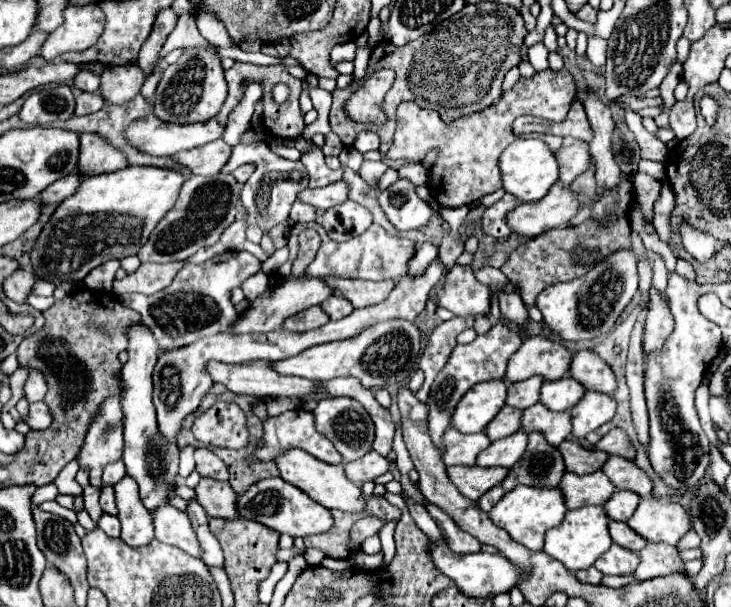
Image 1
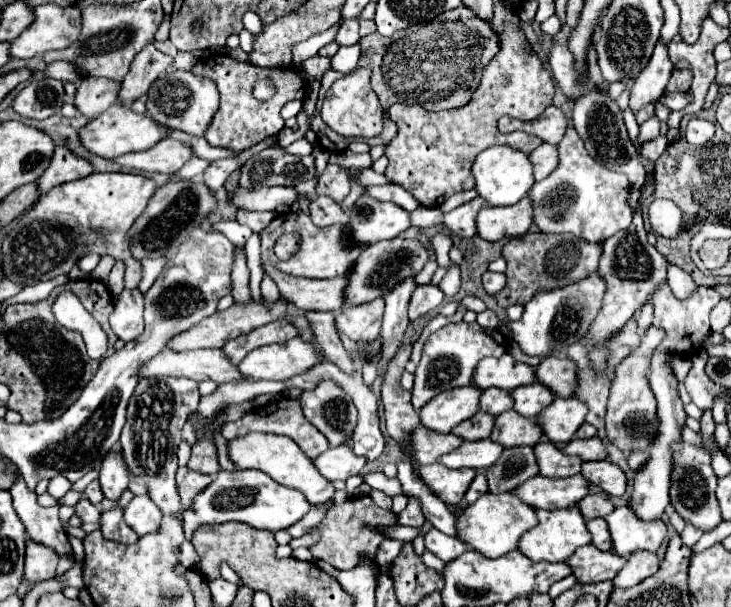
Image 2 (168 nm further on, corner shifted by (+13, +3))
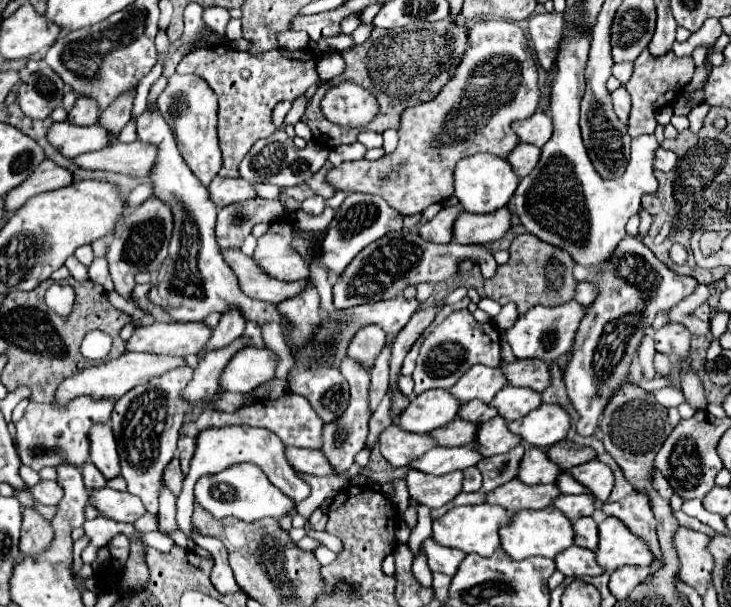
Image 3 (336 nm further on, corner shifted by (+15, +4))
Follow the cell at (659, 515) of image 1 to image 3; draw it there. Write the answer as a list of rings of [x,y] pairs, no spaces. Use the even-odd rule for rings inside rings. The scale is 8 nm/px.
[[[607,517],[603,523],[599,523],[597,563],[605,567],[607,573],[621,565],[651,565],[651,561],[653,555],[649,545],[629,531],[625,523],[619,523],[615,517]]]

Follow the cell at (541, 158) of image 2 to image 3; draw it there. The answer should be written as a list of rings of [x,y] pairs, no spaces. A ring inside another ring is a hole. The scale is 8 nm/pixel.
[[[519,143],[517,149],[513,149],[507,159],[519,177],[527,177],[537,167],[541,159],[541,149],[531,143]]]

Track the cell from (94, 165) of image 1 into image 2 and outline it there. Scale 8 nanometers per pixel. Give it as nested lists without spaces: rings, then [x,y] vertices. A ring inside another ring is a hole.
[[[57,146],[47,172],[43,172],[43,176],[37,180],[37,188],[39,188],[39,194],[45,194],[57,184],[79,180],[89,174],[93,174],[93,166],[89,162],[73,156],[71,150]]]

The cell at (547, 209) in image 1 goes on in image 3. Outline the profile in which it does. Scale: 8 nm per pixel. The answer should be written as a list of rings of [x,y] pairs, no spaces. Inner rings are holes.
[[[501,207],[501,211],[493,211],[493,215],[473,215],[463,211],[453,227],[453,237],[463,245],[487,245],[505,237],[511,227],[513,213],[509,207]]]

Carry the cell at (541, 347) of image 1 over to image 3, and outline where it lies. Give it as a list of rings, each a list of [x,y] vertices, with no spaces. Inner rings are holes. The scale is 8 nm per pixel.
[[[473,365],[449,391],[461,401],[467,403],[471,399],[481,399],[491,403],[495,393],[507,385],[507,377],[499,367]]]

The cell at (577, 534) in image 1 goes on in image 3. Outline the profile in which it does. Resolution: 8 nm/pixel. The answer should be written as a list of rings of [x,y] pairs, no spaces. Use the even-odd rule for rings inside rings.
[[[547,507],[541,511],[519,511],[513,515],[513,523],[509,527],[501,529],[501,547],[515,559],[527,559],[527,557],[551,557],[559,555],[567,547],[571,547],[575,541],[573,535],[573,523],[555,507]]]

